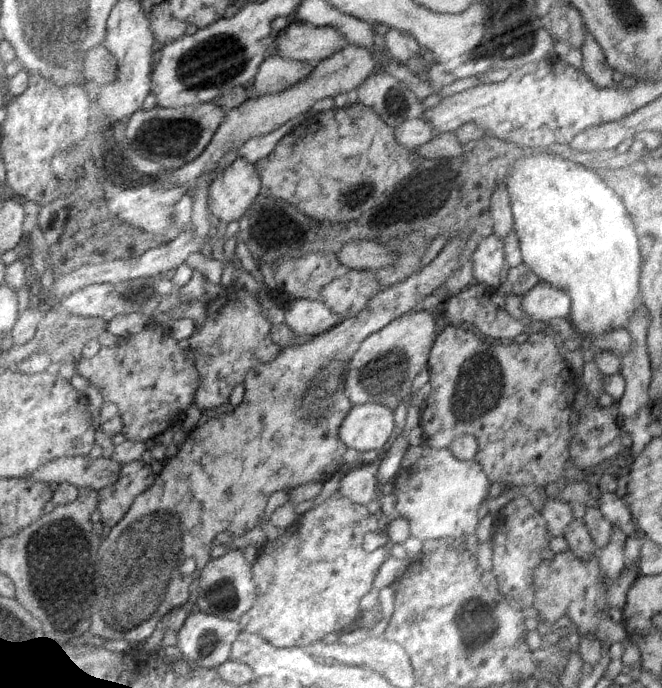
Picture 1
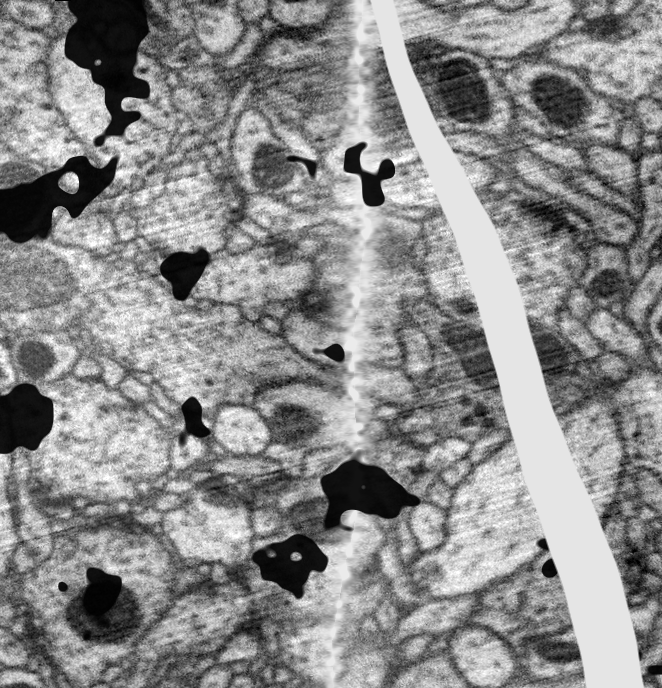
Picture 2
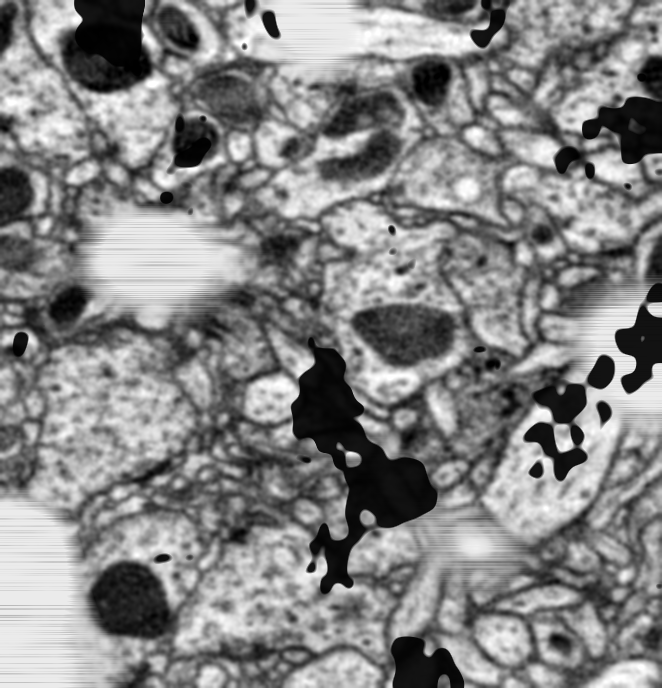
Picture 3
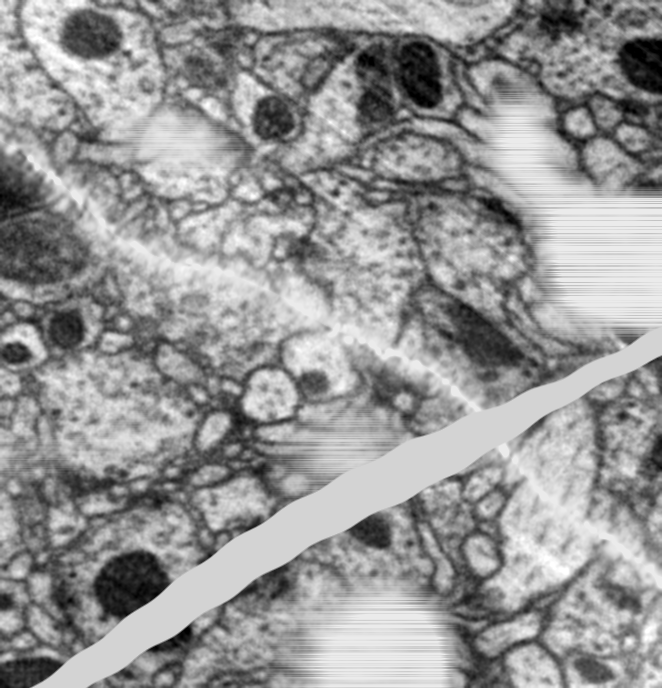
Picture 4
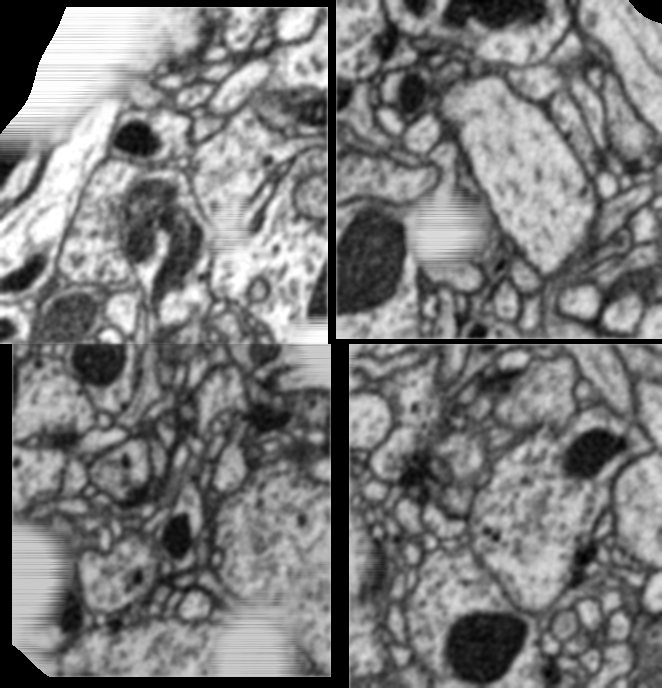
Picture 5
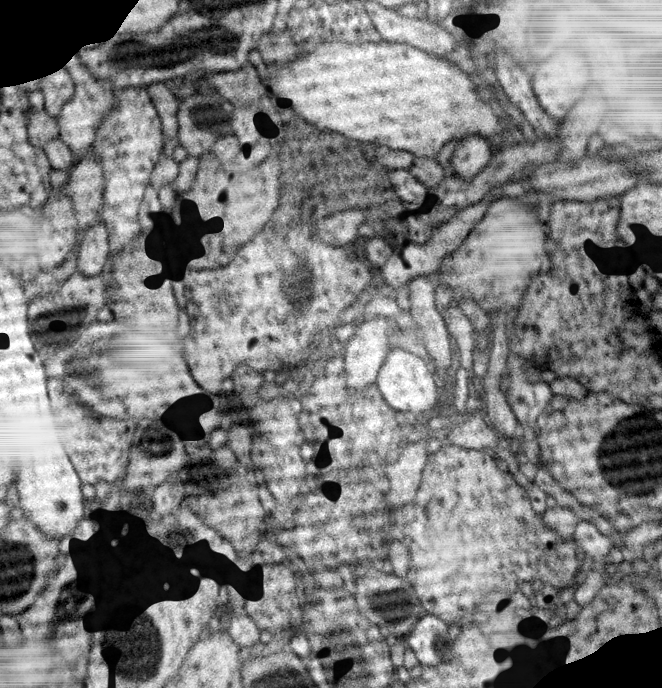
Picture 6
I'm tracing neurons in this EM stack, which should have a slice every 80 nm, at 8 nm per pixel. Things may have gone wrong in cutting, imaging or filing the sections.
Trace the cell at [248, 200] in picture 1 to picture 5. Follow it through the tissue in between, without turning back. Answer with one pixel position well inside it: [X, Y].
[226, 170]

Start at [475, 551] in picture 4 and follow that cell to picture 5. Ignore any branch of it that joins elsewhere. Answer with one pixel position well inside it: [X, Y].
[583, 301]

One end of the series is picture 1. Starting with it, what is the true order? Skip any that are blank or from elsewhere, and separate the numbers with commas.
1, 2, 4, 6, 3, 5

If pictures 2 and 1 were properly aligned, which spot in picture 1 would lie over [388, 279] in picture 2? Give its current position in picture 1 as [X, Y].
[308, 247]

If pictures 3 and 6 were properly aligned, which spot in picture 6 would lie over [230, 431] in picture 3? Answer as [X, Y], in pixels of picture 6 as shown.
[445, 412]

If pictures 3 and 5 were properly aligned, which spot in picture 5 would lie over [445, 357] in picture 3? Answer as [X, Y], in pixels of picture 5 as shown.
[400, 244]

